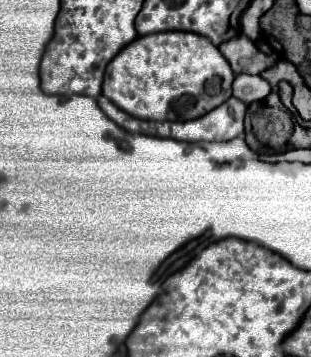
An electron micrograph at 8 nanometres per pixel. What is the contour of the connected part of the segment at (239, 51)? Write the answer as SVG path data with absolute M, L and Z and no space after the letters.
M245 34L235 36L231 42L219 46L221 54L227 58L235 74L261 74L277 62L275 54L265 54L251 42Z

